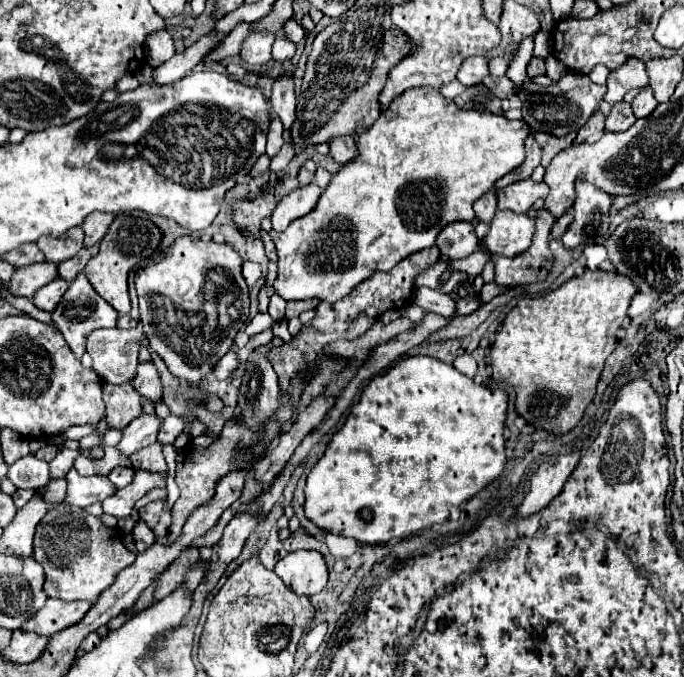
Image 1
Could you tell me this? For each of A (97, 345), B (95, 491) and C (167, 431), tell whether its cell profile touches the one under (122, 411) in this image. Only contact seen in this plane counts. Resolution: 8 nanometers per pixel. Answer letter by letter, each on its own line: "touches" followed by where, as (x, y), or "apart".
A: touches (111, 383)
B: apart
C: apart

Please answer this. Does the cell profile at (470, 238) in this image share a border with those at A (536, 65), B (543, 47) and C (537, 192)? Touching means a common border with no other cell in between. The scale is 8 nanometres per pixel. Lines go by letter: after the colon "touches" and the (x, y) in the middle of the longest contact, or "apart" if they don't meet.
A: apart
B: apart
C: apart

